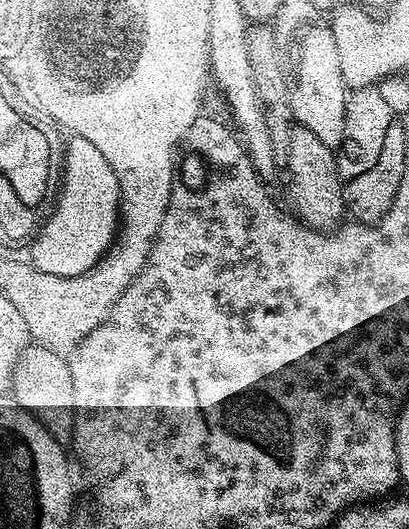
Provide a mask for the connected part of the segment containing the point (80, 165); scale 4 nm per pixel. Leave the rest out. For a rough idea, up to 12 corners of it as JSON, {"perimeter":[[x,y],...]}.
{"perimeter":[[70,137],[62,191],[26,247],[56,277],[81,276],[111,247],[117,183]]}

